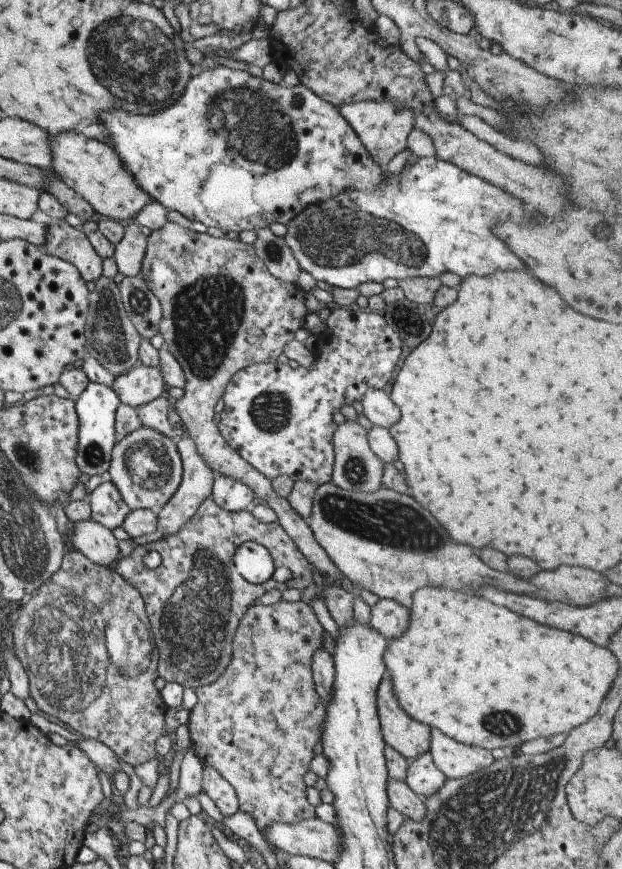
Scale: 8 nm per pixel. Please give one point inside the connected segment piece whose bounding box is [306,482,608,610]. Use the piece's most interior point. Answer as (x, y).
(385, 542)

